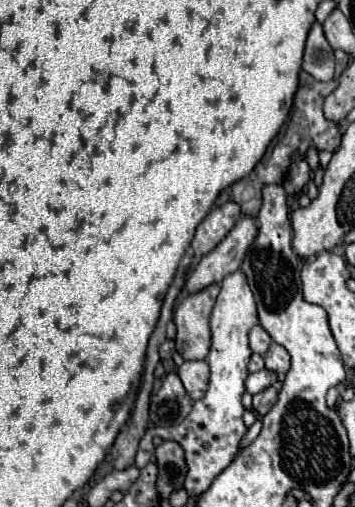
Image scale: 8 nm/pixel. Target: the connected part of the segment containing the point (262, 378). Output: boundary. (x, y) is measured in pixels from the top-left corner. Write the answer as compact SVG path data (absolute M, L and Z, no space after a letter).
M259 370L259 372L253 372L247 376L245 390L249 394L257 394L257 392L263 392L267 386L271 386L275 380L277 380L277 374L269 372L269 370Z

